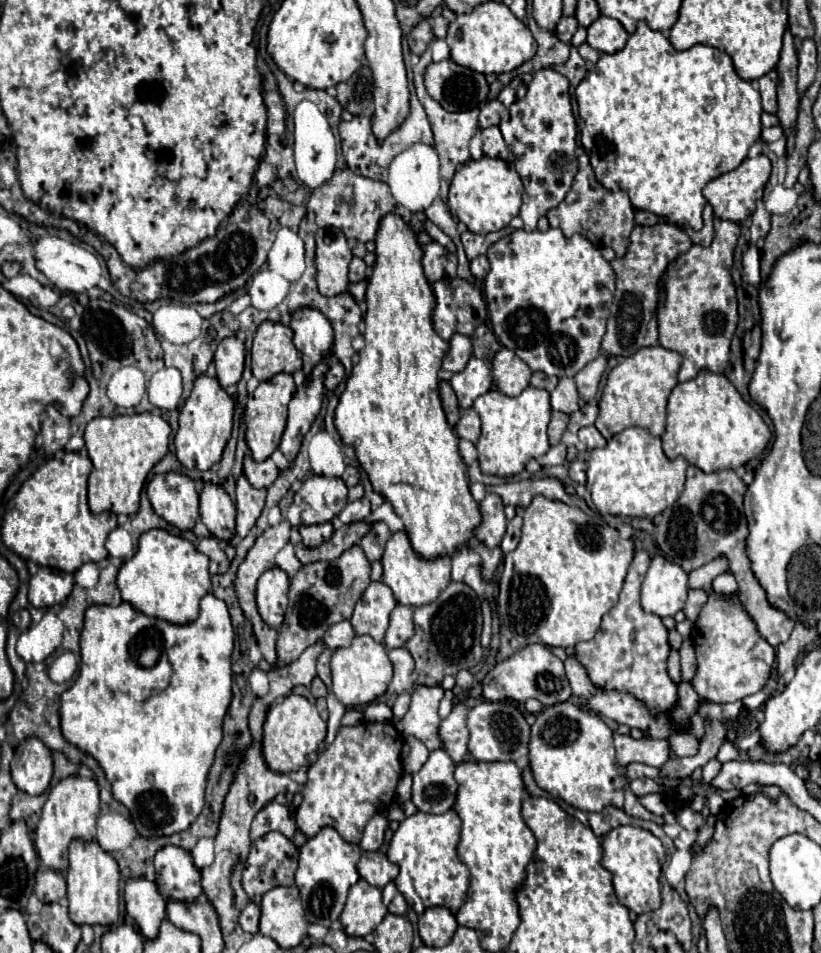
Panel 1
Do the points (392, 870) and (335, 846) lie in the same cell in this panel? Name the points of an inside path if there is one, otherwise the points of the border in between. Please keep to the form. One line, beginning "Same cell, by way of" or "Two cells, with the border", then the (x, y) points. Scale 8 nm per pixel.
Two cells, with the border (361, 879), (361, 876), (358, 874), (357, 865), (360, 861), (360, 858), (362, 857), (362, 851)

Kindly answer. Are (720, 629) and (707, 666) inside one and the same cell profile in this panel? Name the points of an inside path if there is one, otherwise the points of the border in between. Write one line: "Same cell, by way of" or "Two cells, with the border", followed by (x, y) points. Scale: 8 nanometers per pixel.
Same cell, by way of (710, 638)

